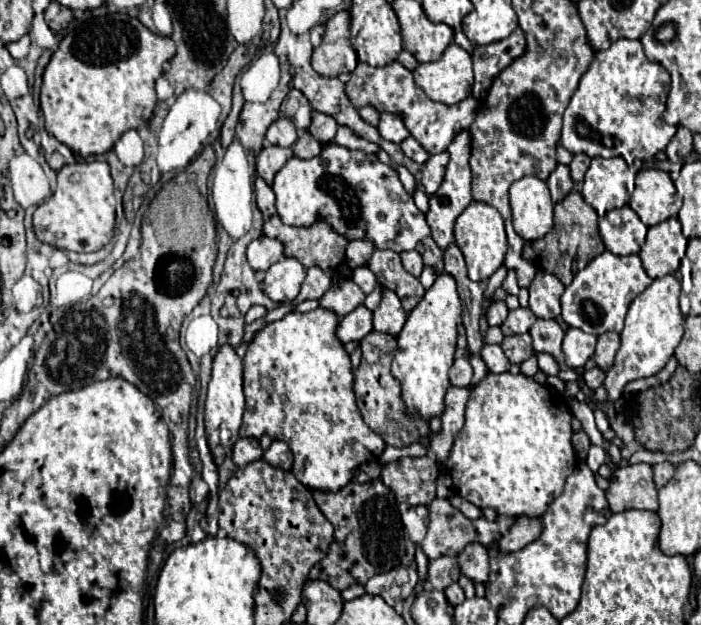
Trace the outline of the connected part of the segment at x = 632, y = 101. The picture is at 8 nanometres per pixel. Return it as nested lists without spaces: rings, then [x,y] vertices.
[[[618,39],[608,49],[596,51],[592,65],[582,75],[580,85],[564,111],[564,127],[560,143],[572,155],[584,153],[588,157],[624,157],[628,165],[632,165],[634,159],[650,159],[658,151],[666,149],[666,145],[676,133],[676,127],[668,125],[662,119],[668,91],[670,91],[670,73],[660,63],[650,63],[646,59],[642,43],[630,39]]]

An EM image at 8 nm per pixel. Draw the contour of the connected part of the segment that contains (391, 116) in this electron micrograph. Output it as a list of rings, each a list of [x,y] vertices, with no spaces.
[[[384,111],[380,115],[378,131],[384,139],[388,139],[392,143],[402,143],[402,139],[406,139],[410,135],[410,131],[406,129],[402,117],[398,113],[388,113],[388,111]]]

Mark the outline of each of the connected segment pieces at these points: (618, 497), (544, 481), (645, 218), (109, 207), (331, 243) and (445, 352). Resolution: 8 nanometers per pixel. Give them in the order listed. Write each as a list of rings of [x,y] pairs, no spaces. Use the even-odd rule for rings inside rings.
[[[646,463],[618,467],[610,475],[606,499],[612,513],[626,509],[658,509],[658,491],[652,481],[652,467]]]
[[[488,373],[470,395],[466,405],[466,423],[456,435],[452,451],[444,461],[446,473],[452,477],[456,495],[474,503],[476,507],[496,509],[500,515],[526,515],[540,517],[548,503],[562,495],[566,477],[574,471],[578,459],[572,447],[570,411],[560,395],[554,395],[548,387],[536,383],[522,373]]]
[[[644,169],[636,175],[636,189],[628,205],[638,213],[644,225],[652,227],[670,217],[677,217],[676,187],[668,173],[660,169]]]
[[[72,163],[58,171],[58,189],[34,211],[36,237],[64,251],[90,253],[102,249],[114,235],[116,197],[108,163]]]
[[[272,215],[272,217],[264,223],[264,235],[282,241],[282,245],[284,245],[284,255],[286,255],[286,257],[296,257],[306,269],[312,267],[312,265],[320,267],[322,271],[330,271],[330,269],[338,267],[338,261],[342,261],[344,249],[348,247],[348,239],[346,239],[344,235],[340,235],[338,231],[334,231],[332,225],[326,223],[324,219],[318,219],[318,221],[316,221],[314,225],[310,225],[310,227],[290,227],[290,225],[284,225],[278,215]]]
[[[438,275],[434,285],[426,291],[416,309],[408,315],[404,329],[400,331],[398,349],[392,361],[392,375],[400,381],[402,401],[406,405],[406,413],[420,415],[430,421],[432,417],[440,417],[444,413],[444,395],[450,387],[448,371],[454,363],[456,353],[456,325],[462,315],[462,303],[456,291],[456,281],[452,275]]]

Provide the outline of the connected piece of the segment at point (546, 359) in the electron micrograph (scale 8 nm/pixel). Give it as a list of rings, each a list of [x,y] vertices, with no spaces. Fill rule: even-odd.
[[[538,353],[538,367],[540,367],[546,375],[558,375],[558,371],[560,371],[558,363],[556,363],[554,357],[548,355],[548,353]]]

